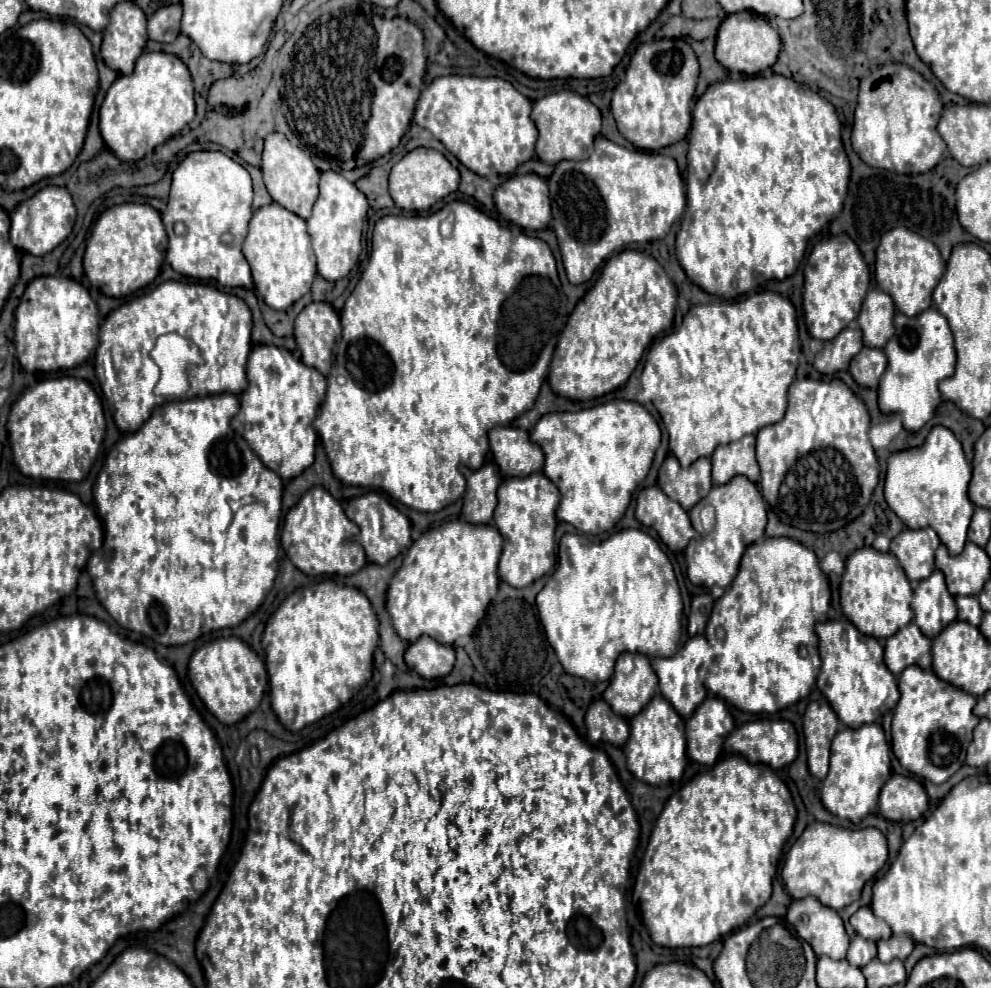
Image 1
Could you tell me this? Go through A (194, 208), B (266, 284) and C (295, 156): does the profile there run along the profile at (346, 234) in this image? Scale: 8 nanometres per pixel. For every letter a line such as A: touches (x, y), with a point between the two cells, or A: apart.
A: apart
B: touches (312, 246)
C: touches (317, 197)

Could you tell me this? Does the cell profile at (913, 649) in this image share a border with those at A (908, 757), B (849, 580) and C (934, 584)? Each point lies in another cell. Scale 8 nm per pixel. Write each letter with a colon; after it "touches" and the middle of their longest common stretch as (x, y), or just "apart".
A: touches (913, 665)
B: touches (898, 630)
C: touches (921, 631)

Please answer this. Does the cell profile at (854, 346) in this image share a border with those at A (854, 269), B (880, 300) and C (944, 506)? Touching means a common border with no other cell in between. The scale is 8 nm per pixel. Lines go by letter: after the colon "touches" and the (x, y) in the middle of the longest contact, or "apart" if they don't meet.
A: touches (837, 333)
B: touches (861, 335)
C: apart

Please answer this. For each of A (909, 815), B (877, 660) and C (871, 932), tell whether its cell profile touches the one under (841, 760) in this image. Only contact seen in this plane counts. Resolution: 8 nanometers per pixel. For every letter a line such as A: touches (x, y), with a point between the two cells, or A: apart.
A: touches (879, 793)
B: touches (861, 725)
C: apart

